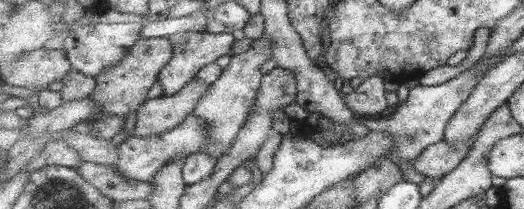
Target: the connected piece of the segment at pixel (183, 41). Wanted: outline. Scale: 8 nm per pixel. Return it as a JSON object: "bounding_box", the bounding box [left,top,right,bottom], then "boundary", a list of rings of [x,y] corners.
{"bounding_box":[160,32,236,96],"boundary":[[[179,32],[174,39],[174,47],[176,54],[172,58],[172,62],[163,69],[160,83],[164,89],[166,96],[178,95],[188,83],[196,79],[196,75],[210,63],[217,62],[220,58],[232,53],[234,45],[236,45],[236,37],[231,33],[220,32],[219,34],[203,32]]]}

